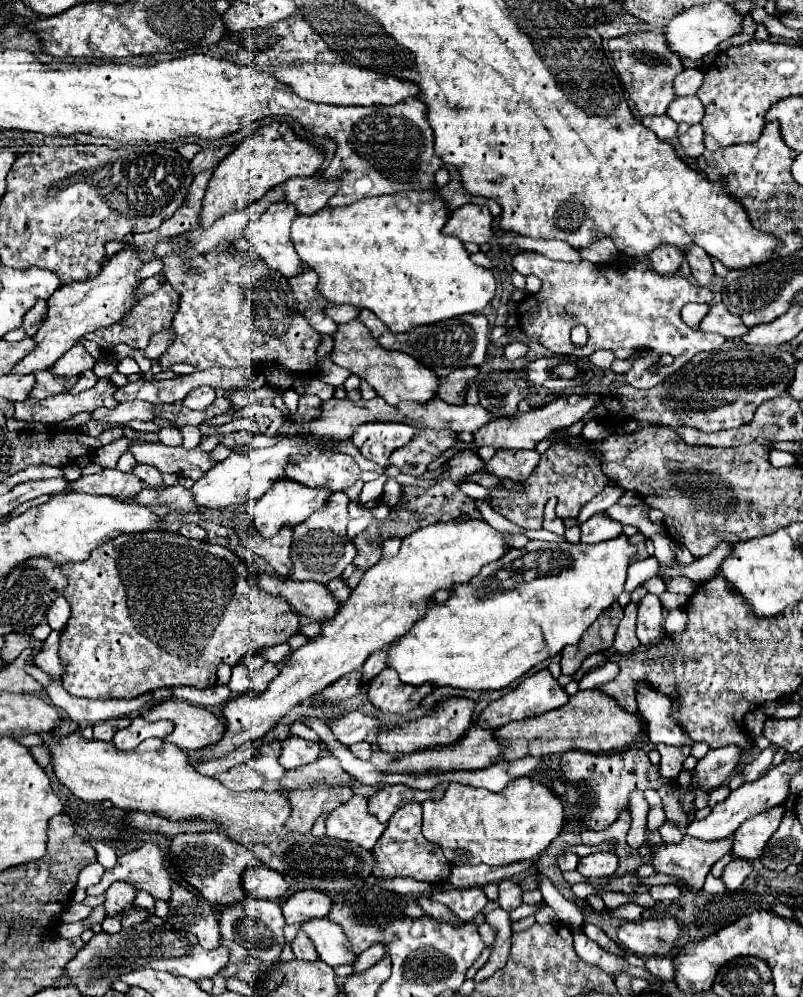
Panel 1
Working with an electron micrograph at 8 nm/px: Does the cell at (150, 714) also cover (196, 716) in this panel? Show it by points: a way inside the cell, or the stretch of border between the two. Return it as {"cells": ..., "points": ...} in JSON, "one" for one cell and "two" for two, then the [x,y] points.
{"cells":"one","points":[[173,714]]}

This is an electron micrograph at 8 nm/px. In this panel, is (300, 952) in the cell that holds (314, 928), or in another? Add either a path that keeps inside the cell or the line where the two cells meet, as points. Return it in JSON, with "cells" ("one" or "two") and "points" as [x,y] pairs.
{"cells":"two","points":[[300,930],[304,931],[305,935],[307,935],[307,937],[311,939],[311,941],[313,942],[313,945],[319,952],[320,960]]}

